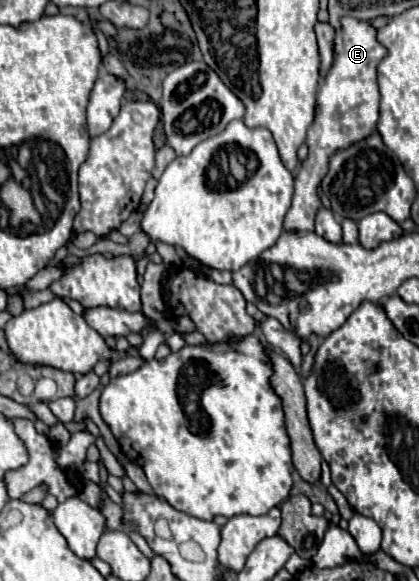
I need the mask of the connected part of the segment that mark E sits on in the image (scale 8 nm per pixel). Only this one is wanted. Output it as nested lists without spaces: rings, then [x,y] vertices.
[[[342,18],[342,30],[336,32],[336,58],[328,74],[320,84],[320,94],[316,96],[318,114],[308,130],[308,160],[300,166],[294,184],[294,196],[290,212],[284,220],[286,232],[314,232],[314,216],[320,206],[316,188],[326,172],[328,158],[334,150],[346,148],[362,138],[366,138],[376,128],[378,120],[378,86],[376,86],[376,66],[386,56],[386,48],[378,44],[376,30],[370,22],[354,22],[354,18]]]

